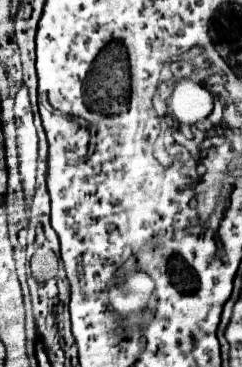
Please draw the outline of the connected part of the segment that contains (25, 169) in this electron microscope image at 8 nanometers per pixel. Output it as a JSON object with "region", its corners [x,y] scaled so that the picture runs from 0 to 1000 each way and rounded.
{"region":[[[91,229],[91,240],[66,256],[66,360],[74,360],[74,425],[83,425],[83,474],[91,501],[107,523],[107,550],[124,561],[124,545],[140,534],[149,507],[149,431],[157,431],[157,365],[140,343],[132,289],[116,267],[116,240]]]}

